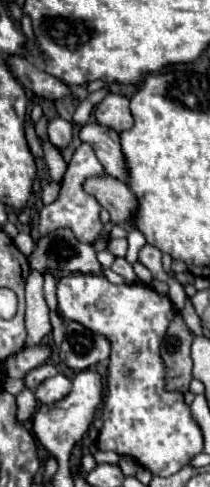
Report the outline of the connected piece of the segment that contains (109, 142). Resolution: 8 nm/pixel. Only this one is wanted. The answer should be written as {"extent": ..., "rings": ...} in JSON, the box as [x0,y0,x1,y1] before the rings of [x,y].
{"extent":[80,122,126,180],"rings":[[[98,122],[94,124],[84,124],[80,128],[80,140],[90,144],[100,160],[100,164],[104,166],[104,170],[118,178],[118,180],[126,180],[126,164],[124,164],[124,158],[122,158],[122,152],[120,152],[120,138],[118,138],[118,132],[108,128],[108,126],[102,126]]]}

